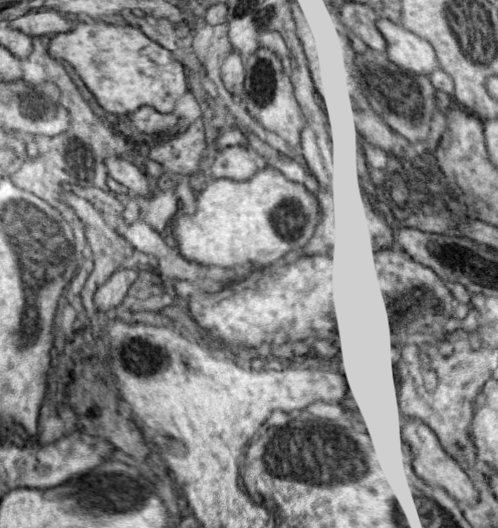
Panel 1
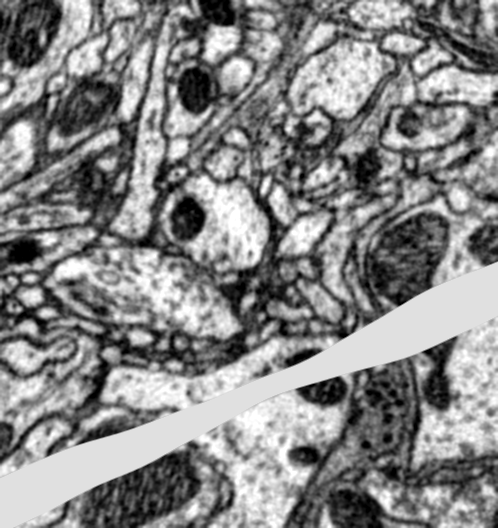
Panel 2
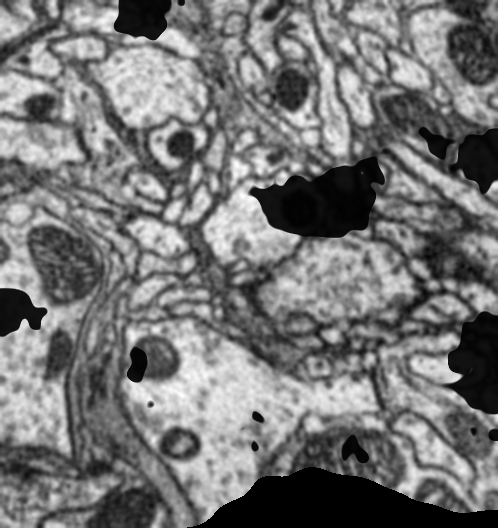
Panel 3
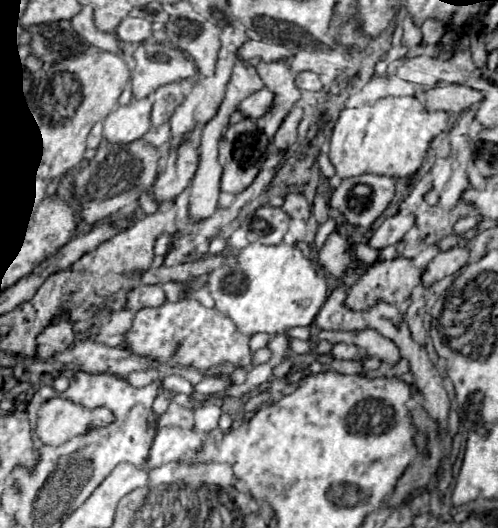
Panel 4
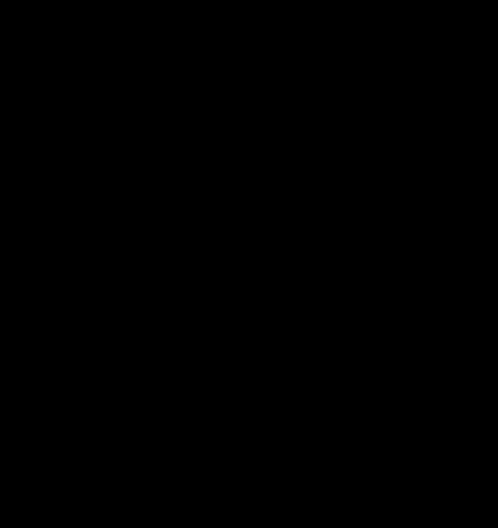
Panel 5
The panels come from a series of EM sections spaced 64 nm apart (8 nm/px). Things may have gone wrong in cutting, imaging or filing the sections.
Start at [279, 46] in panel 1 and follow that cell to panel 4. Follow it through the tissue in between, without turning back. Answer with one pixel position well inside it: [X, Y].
[253, 107]

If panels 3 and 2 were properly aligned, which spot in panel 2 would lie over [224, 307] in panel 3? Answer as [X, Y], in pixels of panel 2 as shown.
[250, 319]

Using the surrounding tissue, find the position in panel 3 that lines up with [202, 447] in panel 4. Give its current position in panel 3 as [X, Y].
[328, 395]

